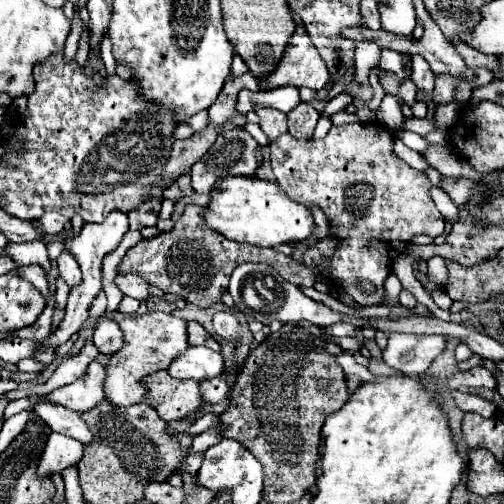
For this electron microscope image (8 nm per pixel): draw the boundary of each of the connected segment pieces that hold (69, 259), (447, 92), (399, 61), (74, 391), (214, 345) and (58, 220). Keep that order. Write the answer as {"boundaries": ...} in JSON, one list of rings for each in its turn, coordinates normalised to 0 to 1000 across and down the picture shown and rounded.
{"boundaries":[[[[123,498],[123,502],[119,502],[119,510],[115,510],[111,518],[115,518],[119,550],[123,550],[139,569],[155,565],[155,562],[159,562],[159,554],[163,554],[163,546],[159,546],[159,530],[155,530],[155,522],[151,522],[147,506],[143,506],[143,502],[135,502],[135,498]]],[[[865,149],[865,169],[861,169],[861,181],[857,181],[857,204],[861,208],[897,204],[909,169],[913,169],[913,157],[901,157],[893,149]]],[[[758,97],[758,117],[754,117],[750,133],[754,133],[754,141],[778,141],[794,157],[802,157],[810,149],[810,141],[802,133],[802,113],[810,113],[810,109],[798,109],[798,105],[786,105],[774,97]]],[[[183,716],[159,752],[87,784],[83,792],[115,800],[151,819],[175,819],[194,800],[206,796],[206,776],[198,768],[202,756],[206,756],[206,724]]],[[[373,637],[373,677],[377,685],[405,685],[405,688],[417,688],[425,696],[437,696],[437,681],[389,637]]],[[[91,419],[91,423],[79,431],[79,442],[83,442],[83,450],[87,450],[87,458],[91,458],[95,466],[119,462],[135,438],[139,438],[139,435],[127,431],[127,427],[119,427],[115,419]]]]}

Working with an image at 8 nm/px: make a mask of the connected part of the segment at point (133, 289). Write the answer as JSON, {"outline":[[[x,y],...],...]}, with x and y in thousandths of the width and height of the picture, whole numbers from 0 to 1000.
{"outline":[[[234,546],[230,550],[230,565],[238,569],[238,577],[262,593],[274,593],[278,601],[290,601],[302,581],[298,581],[298,562],[290,562],[286,554],[270,550],[270,546]]]}

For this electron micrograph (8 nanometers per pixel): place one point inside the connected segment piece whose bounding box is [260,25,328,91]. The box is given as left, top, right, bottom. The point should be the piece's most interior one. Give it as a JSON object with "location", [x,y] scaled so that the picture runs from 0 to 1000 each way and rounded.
{"location":[599,133]}

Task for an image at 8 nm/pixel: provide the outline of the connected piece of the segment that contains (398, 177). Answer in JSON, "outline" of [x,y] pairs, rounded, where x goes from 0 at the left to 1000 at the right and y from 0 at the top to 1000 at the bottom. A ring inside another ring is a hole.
{"outline":[[[690,244],[679,252],[659,252],[643,276],[587,276],[575,264],[556,268],[536,284],[536,319],[552,367],[567,387],[591,403],[623,403],[647,423],[655,446],[675,454],[671,494],[655,514],[659,550],[683,562],[683,577],[714,605],[750,605],[762,597],[762,554],[774,546],[774,506],[802,502],[821,466],[841,462],[861,470],[881,466],[881,431],[865,415],[853,391],[853,355],[845,343],[817,335],[782,304],[782,268],[754,244]],[[714,558],[734,558],[742,581],[718,585]]]}

